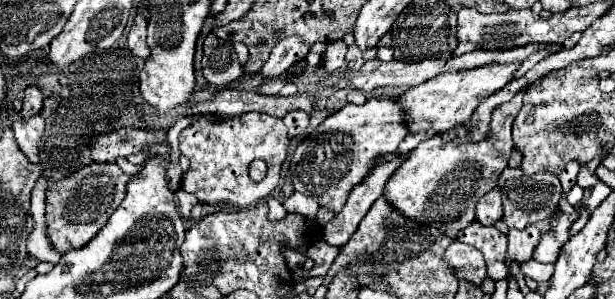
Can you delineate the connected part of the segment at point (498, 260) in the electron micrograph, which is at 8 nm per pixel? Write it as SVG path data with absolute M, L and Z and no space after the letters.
M474 220L463 231L459 231L457 239L469 245L475 245L485 255L488 277L494 281L506 278L509 272L505 265L507 237L501 235L493 225L479 225L479 221Z

